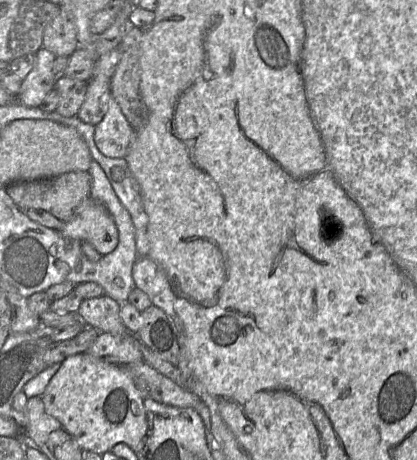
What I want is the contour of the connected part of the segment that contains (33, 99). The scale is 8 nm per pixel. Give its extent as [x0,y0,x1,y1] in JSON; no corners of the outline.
[16,47,56,107]

